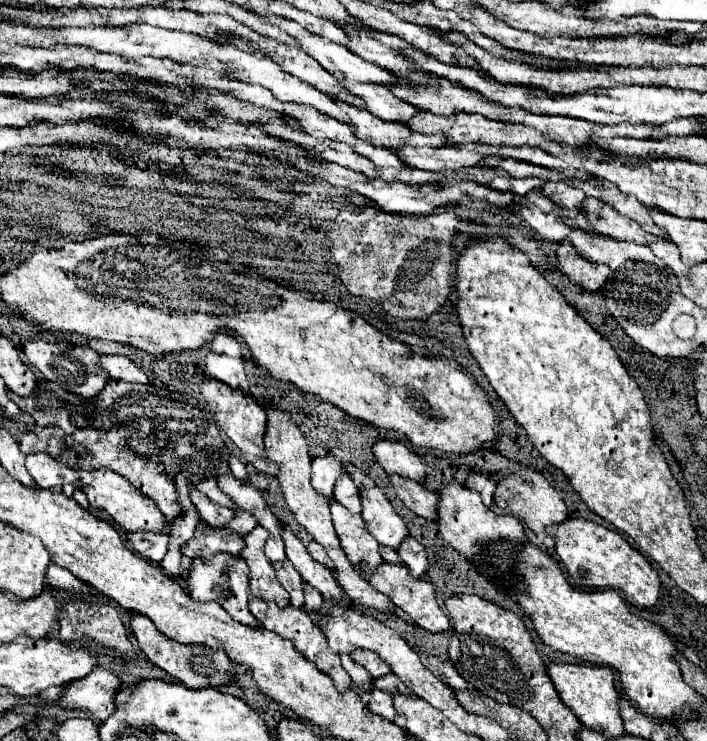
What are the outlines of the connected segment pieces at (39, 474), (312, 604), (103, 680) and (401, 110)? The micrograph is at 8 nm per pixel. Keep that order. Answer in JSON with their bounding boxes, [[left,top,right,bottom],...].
[[25,453,81,489],[303,581,323,611],[53,667,123,721],[341,82,417,121]]

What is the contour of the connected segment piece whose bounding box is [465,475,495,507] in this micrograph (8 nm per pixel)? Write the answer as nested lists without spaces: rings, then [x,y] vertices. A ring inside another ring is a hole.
[[[469,475],[467,481],[465,481],[465,487],[475,489],[475,491],[481,495],[481,499],[483,499],[483,503],[485,503],[487,507],[493,505],[495,481],[491,481],[489,477],[485,477],[485,475]]]

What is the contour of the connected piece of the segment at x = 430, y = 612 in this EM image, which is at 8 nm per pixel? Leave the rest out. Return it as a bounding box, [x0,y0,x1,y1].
[367,563,449,633]

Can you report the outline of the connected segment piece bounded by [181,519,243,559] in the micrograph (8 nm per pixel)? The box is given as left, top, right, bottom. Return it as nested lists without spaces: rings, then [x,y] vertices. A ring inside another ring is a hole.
[[[199,519],[195,535],[185,543],[185,547],[181,547],[181,553],[187,557],[211,559],[219,551],[239,555],[241,549],[243,549],[243,539],[237,533],[229,531],[227,527],[223,529],[211,527],[203,519]]]

